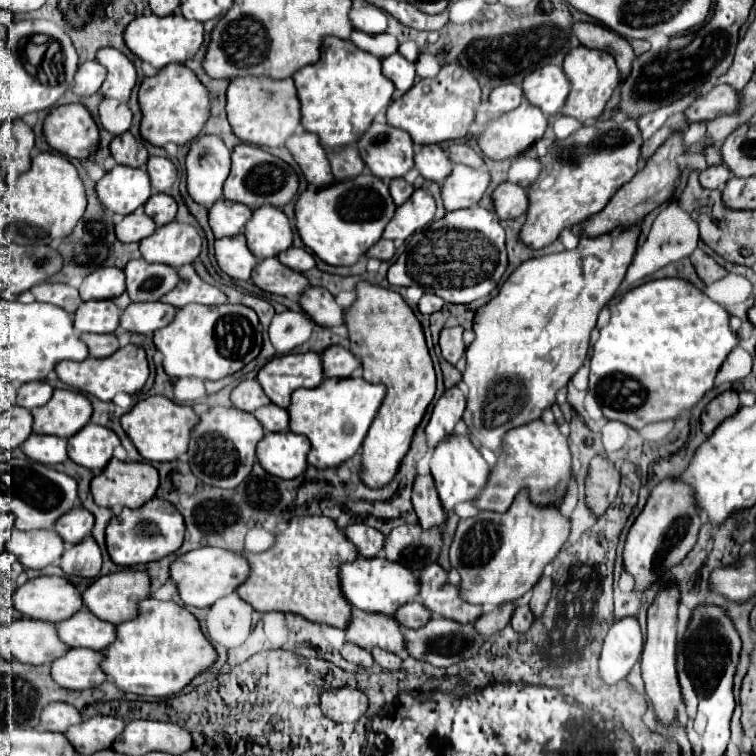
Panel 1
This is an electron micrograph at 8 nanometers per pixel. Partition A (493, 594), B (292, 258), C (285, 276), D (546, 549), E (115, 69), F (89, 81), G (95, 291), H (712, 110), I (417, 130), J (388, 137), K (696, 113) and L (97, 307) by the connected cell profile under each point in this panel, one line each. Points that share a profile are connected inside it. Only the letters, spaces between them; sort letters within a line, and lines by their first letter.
A D
B
C
E
F
G
H K
I
J
L

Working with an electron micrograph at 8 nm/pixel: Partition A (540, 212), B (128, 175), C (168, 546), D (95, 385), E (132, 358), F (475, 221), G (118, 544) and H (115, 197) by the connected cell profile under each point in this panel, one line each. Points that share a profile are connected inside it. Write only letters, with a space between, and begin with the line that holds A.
A
B H
C G
D E
F

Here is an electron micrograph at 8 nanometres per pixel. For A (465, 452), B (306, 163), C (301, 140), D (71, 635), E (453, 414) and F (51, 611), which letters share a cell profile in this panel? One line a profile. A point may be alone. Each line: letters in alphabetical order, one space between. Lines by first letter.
A
B C
D
E
F

